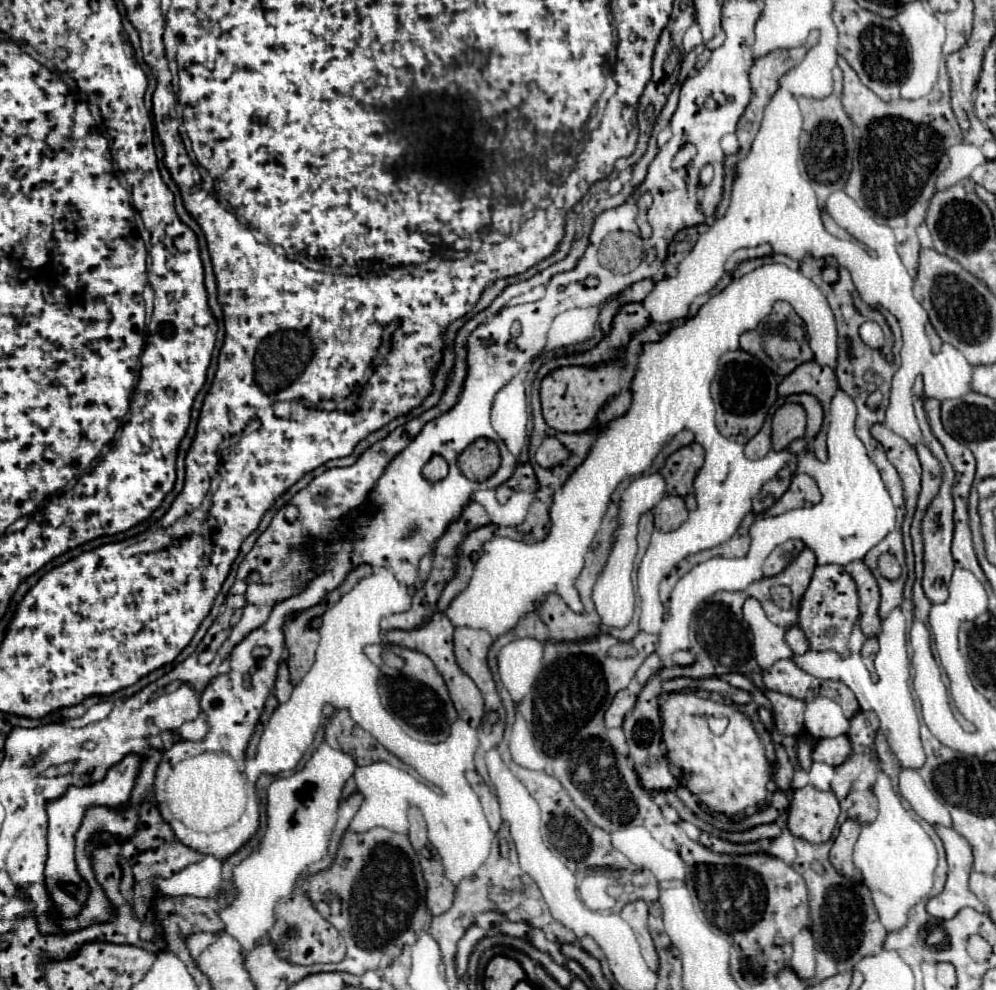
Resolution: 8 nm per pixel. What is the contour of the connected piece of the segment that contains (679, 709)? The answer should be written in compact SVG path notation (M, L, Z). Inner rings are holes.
M677 691L659 707L663 719L663 741L667 745L667 757L683 773L685 787L707 807L739 815L749 807L757 807L767 797L767 783L771 779L771 765L765 757L765 749L745 713L735 704L725 704L695 697L695 693ZM711 715L723 715L729 719L723 735L713 735L707 719Z

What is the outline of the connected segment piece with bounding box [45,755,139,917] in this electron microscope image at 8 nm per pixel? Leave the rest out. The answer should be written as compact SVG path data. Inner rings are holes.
M127 755L125 761L121 761L121 763L117 763L115 767L109 769L109 773L105 775L103 781L99 781L95 785L87 785L87 787L69 787L63 797L47 803L47 815L49 815L49 831L47 831L47 837L49 837L49 859L47 859L47 869L45 869L45 883L47 883L47 889L51 893L51 899L53 899L55 907L57 907L57 911L63 917L77 915L83 889L89 891L87 883L75 871L75 857L73 857L73 853L75 853L73 837L75 837L75 831L81 825L83 813L89 807L93 807L93 805L119 807L119 805L127 803L127 799L131 795L131 789L133 789L133 783L135 783L135 777L137 777L137 771L139 771L137 761L139 761L137 755Z

